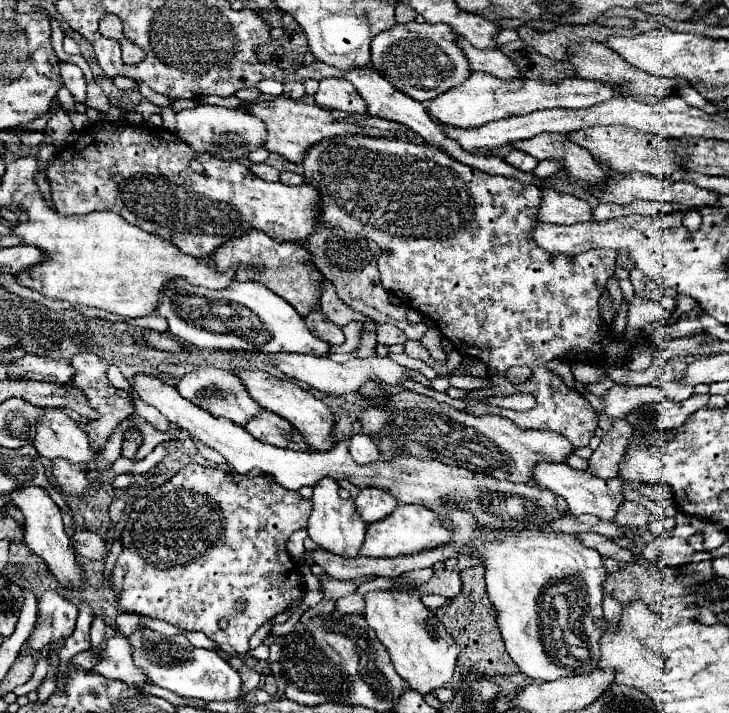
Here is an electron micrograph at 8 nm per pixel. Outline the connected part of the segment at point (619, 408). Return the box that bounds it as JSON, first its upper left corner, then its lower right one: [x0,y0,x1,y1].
[601,385,667,417]

